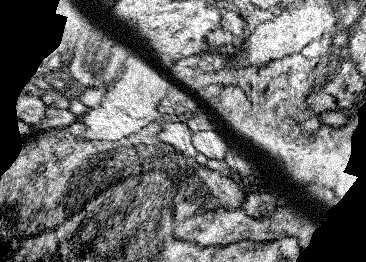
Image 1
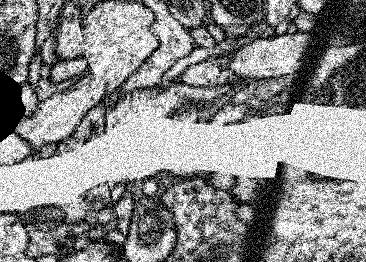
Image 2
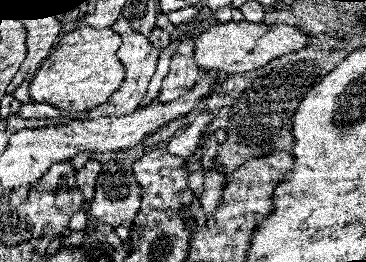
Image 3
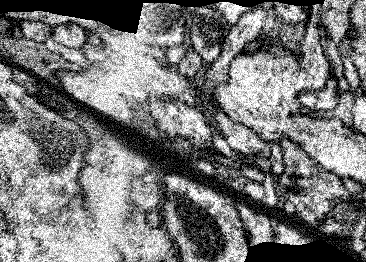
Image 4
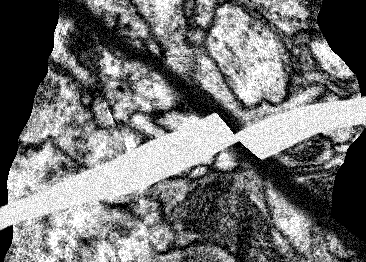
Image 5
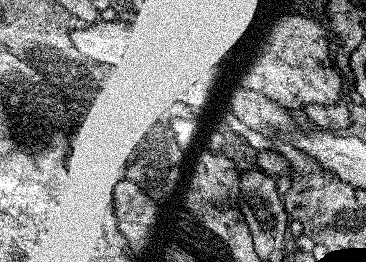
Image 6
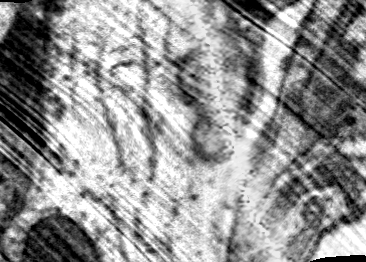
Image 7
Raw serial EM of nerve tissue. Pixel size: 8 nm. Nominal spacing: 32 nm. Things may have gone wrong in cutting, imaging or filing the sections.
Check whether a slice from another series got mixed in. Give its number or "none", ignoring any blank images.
7

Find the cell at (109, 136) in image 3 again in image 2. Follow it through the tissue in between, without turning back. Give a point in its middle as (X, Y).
(55, 119)

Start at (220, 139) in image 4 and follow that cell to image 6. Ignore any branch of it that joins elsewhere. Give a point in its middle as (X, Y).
(260, 142)

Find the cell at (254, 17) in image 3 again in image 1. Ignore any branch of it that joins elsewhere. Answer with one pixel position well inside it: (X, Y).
(54, 98)

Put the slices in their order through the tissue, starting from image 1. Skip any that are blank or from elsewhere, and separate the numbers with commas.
1, 6, 4, 5, 2, 3

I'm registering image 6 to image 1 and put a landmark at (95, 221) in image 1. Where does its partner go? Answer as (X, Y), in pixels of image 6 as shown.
(25, 79)

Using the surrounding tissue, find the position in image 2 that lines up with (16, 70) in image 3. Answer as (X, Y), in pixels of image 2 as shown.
(34, 34)

